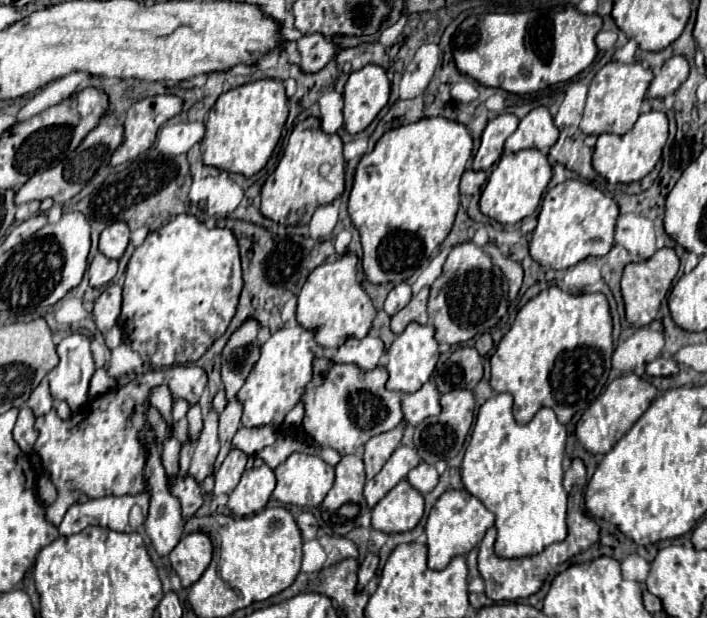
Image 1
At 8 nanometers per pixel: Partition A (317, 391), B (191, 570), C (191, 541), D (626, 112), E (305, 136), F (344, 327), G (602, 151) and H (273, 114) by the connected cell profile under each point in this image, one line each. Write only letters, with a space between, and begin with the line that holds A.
A
B C
D
E
F
G
H

